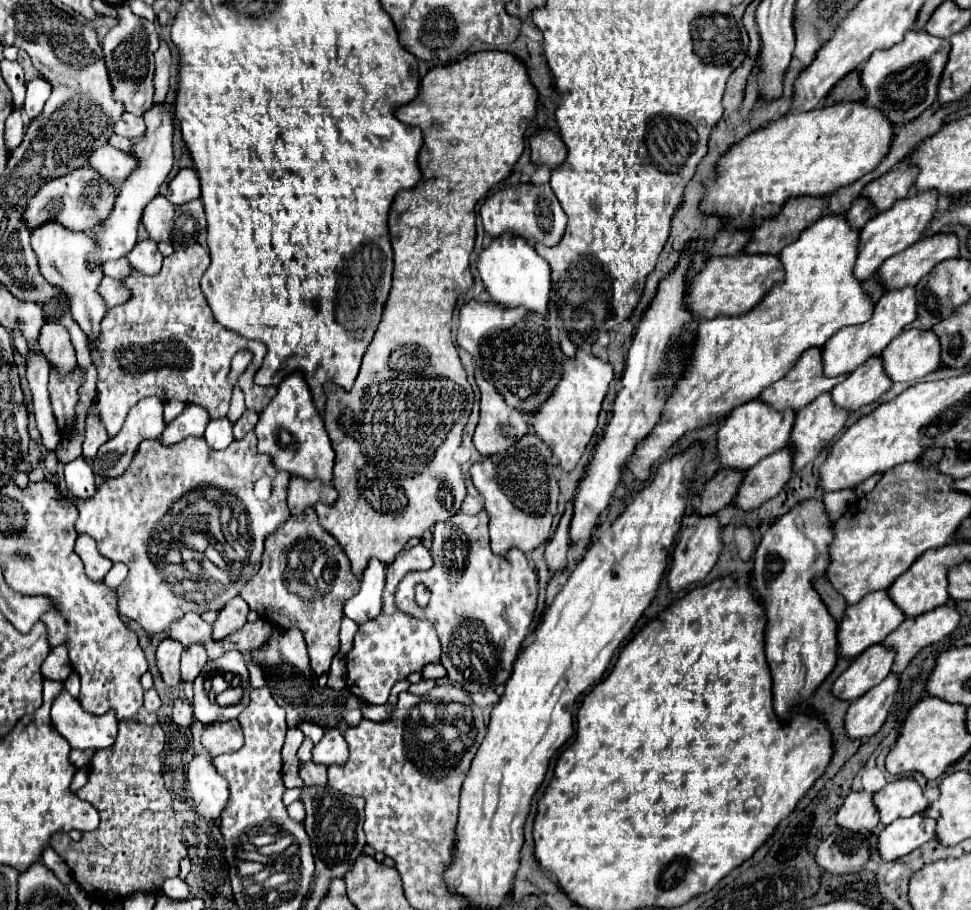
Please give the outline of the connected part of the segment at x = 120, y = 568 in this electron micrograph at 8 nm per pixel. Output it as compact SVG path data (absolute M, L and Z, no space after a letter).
M115 563L115 565L111 567L111 571L107 573L107 577L105 577L105 585L107 585L109 589L117 589L117 587L123 583L125 577L127 577L127 567L125 567L123 563Z

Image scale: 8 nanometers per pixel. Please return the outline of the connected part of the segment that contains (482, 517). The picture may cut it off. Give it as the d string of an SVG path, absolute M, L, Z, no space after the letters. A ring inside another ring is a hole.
M459 511L451 519L435 525L431 549L435 565L427 571L407 573L395 591L395 605L399 611L407 613L409 617L419 617L421 621L433 623L443 649L441 665L447 669L447 677L461 685L467 693L495 691L499 685L505 685L505 681L511 677L511 667L521 649L521 643L531 629L533 611L537 607L537 575L527 563L527 557L517 549L509 551L507 557L493 555L489 547L487 521L489 519L485 511L475 515L465 515ZM419 581L425 583L431 591L431 601L427 607L419 607L413 597L413 587Z

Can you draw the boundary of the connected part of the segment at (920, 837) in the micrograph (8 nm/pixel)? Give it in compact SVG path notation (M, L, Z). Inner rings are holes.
M915 813L909 819L899 819L887 825L877 841L877 849L885 861L905 857L927 841L935 839L935 821L925 813Z

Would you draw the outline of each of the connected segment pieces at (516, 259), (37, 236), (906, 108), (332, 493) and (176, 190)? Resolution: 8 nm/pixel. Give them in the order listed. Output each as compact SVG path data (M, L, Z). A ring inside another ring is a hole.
M505 233L499 239L495 239L481 253L477 267L485 283L485 289L495 303L507 305L511 309L525 307L533 313L547 317L547 305L549 305L549 295L551 295L551 267L519 235Z
M55 221L41 225L39 229L33 231L31 237L33 237L33 249L39 257L43 275L47 277L49 283L61 287L69 295L69 301L73 303L73 309L71 309L73 319L79 323L79 327L85 331L85 335L89 339L95 339L99 333L99 323L101 323L103 315L107 313L103 299L97 295L97 285L103 279L103 269L101 269L101 265L99 265L99 269L87 269L87 253L91 253L91 249L95 249L95 237L91 237L87 233L73 233ZM63 263L67 263L67 279L63 277L63 281L51 281L51 267L55 267L61 273Z
M911 29L905 39L891 49L875 51L861 69L861 81L867 89L865 101L879 107L895 125L919 117L937 101L937 89L947 65L951 43L927 33L927 29Z
M291 477L287 503L293 517L299 517L303 509L313 507L315 503L333 505L335 501L337 501L337 491L333 485L323 485L319 479L305 481L301 477Z
M191 167L179 169L179 173L177 173L177 175L171 179L171 183L167 185L165 197L167 197L173 205L183 205L183 203L189 203L189 201L201 197L197 171L191 169Z

